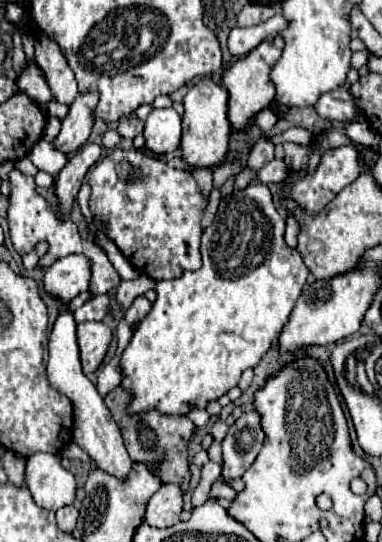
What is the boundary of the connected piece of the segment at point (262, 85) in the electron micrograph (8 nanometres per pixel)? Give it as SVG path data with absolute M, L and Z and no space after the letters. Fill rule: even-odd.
M275 35L271 39L263 39L259 43L259 47L255 47L253 51L249 51L245 55L245 59L235 61L223 75L223 85L229 91L229 121L233 125L233 129L243 129L251 123L251 119L265 109L273 97L275 97L275 85L271 83L271 67L279 61L279 55L283 51L283 37Z

